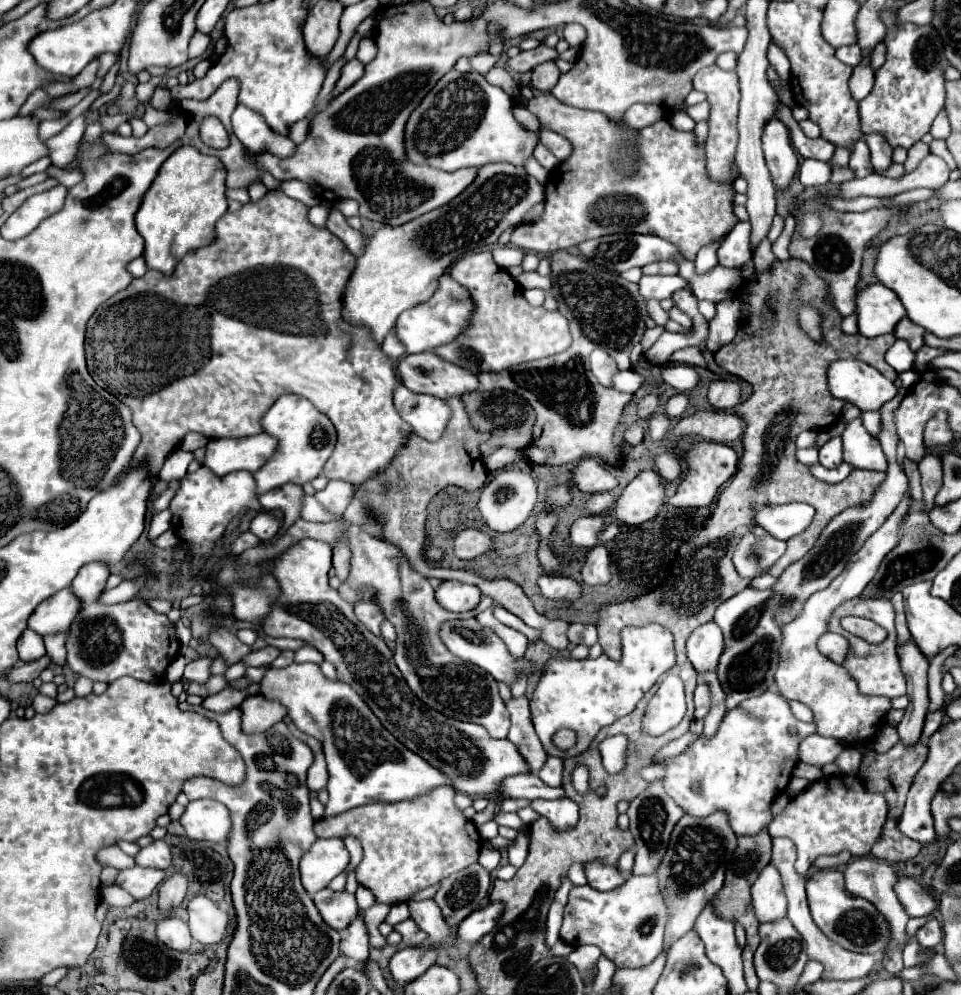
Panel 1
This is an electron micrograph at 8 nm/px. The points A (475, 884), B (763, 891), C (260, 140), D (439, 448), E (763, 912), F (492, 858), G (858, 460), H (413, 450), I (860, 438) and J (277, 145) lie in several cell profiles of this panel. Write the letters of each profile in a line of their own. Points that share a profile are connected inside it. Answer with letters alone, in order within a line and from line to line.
A
B E
C J
D H
F
G I

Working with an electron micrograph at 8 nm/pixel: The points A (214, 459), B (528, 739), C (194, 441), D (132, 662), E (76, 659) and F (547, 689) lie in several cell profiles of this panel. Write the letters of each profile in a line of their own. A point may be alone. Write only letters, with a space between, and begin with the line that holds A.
A
B
C
D E
F

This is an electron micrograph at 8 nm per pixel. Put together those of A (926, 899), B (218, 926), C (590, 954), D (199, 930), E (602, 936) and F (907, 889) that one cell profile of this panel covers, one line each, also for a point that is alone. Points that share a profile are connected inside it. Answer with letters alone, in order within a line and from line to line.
A F
B D
C
E

